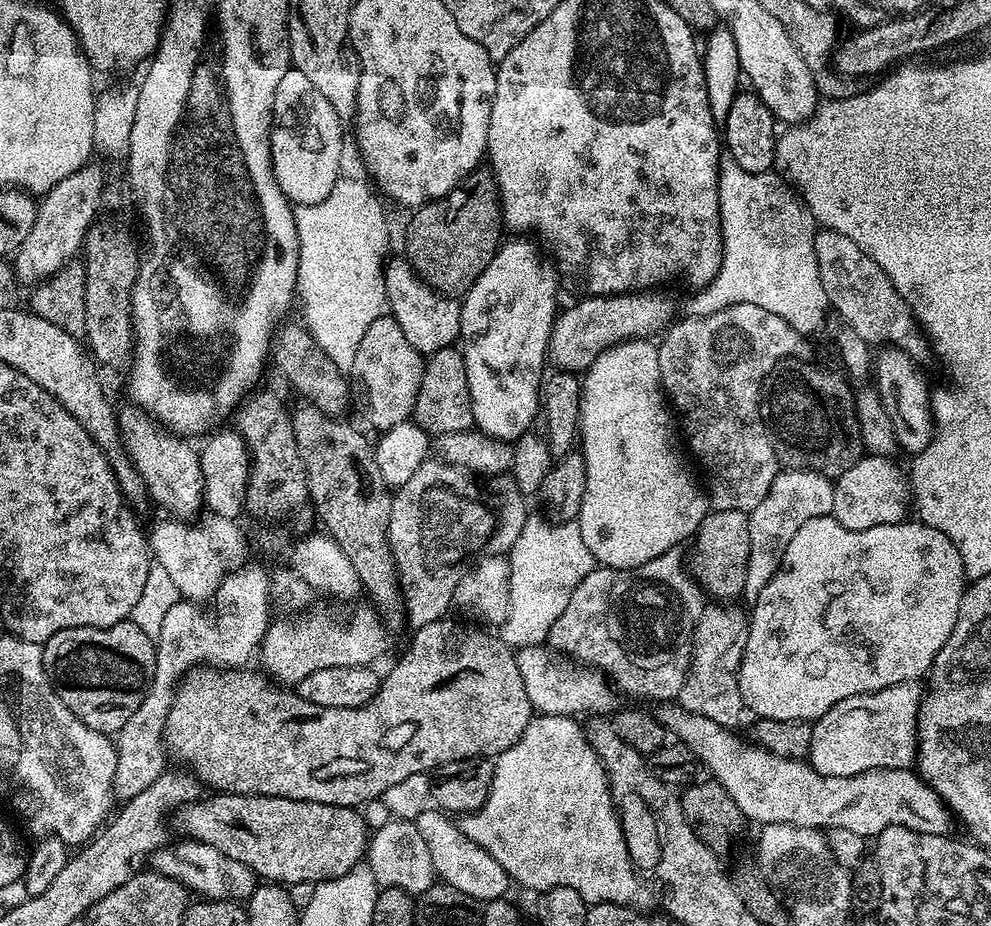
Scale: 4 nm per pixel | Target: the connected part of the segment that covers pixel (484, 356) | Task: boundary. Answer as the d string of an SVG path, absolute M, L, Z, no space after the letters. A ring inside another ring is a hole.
M512 238L516 240L505 239L497 248L490 266L482 270L482 274L470 286L470 290L464 297L460 306L460 339L466 362L466 382L470 386L470 406L472 407L472 422L479 431L485 432L487 436L492 436L496 440L506 440L515 442L520 436L530 432L532 423L537 423L538 413L541 411L540 394L542 391L542 377L546 372L546 361L548 360L548 339L552 333L552 324L558 315L556 308L556 284L558 285L558 273L547 259L540 257L540 252L534 245L528 241L528 238Z

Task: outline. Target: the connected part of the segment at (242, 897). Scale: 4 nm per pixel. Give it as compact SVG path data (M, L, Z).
M188 840L176 844L159 848L150 858L150 864L155 871L162 873L166 878L174 878L183 888L187 888L189 893L197 897L209 900L231 900L233 902L247 901L249 896L254 894L258 886L258 877L250 866L238 862L232 858L226 858L214 846L199 844L197 840Z

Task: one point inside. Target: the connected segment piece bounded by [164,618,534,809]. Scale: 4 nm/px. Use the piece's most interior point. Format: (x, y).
(458, 695)

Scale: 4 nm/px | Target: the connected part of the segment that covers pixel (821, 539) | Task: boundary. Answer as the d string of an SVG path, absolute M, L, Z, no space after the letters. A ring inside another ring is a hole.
M831 515L810 518L810 522L802 522L802 526L798 526L798 534L790 538L784 556L780 560L780 568L756 595L751 605L752 618L747 621L744 653L741 656L740 668L737 670L736 683L741 690L743 707L748 712L752 711L753 717L813 722L826 714L830 706L842 702L842 698L877 692L898 682L916 680L923 672L925 675L931 669L938 650L946 646L946 638L950 638L950 630L954 630L954 622L958 622L958 606L962 602L966 587L966 579L964 580L966 561L958 554L954 542L950 542L950 538L942 534L942 530L934 530L923 522L908 523L870 526L870 530L846 530L846 526L839 524Z

